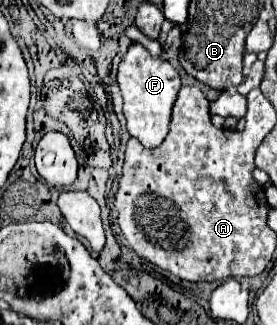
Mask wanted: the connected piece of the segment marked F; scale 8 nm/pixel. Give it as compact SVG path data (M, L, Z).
M133 42L119 64L117 82L123 94L123 114L127 118L129 134L135 136L143 146L155 148L169 132L171 108L181 88L177 70L167 60L153 56L143 44Z

